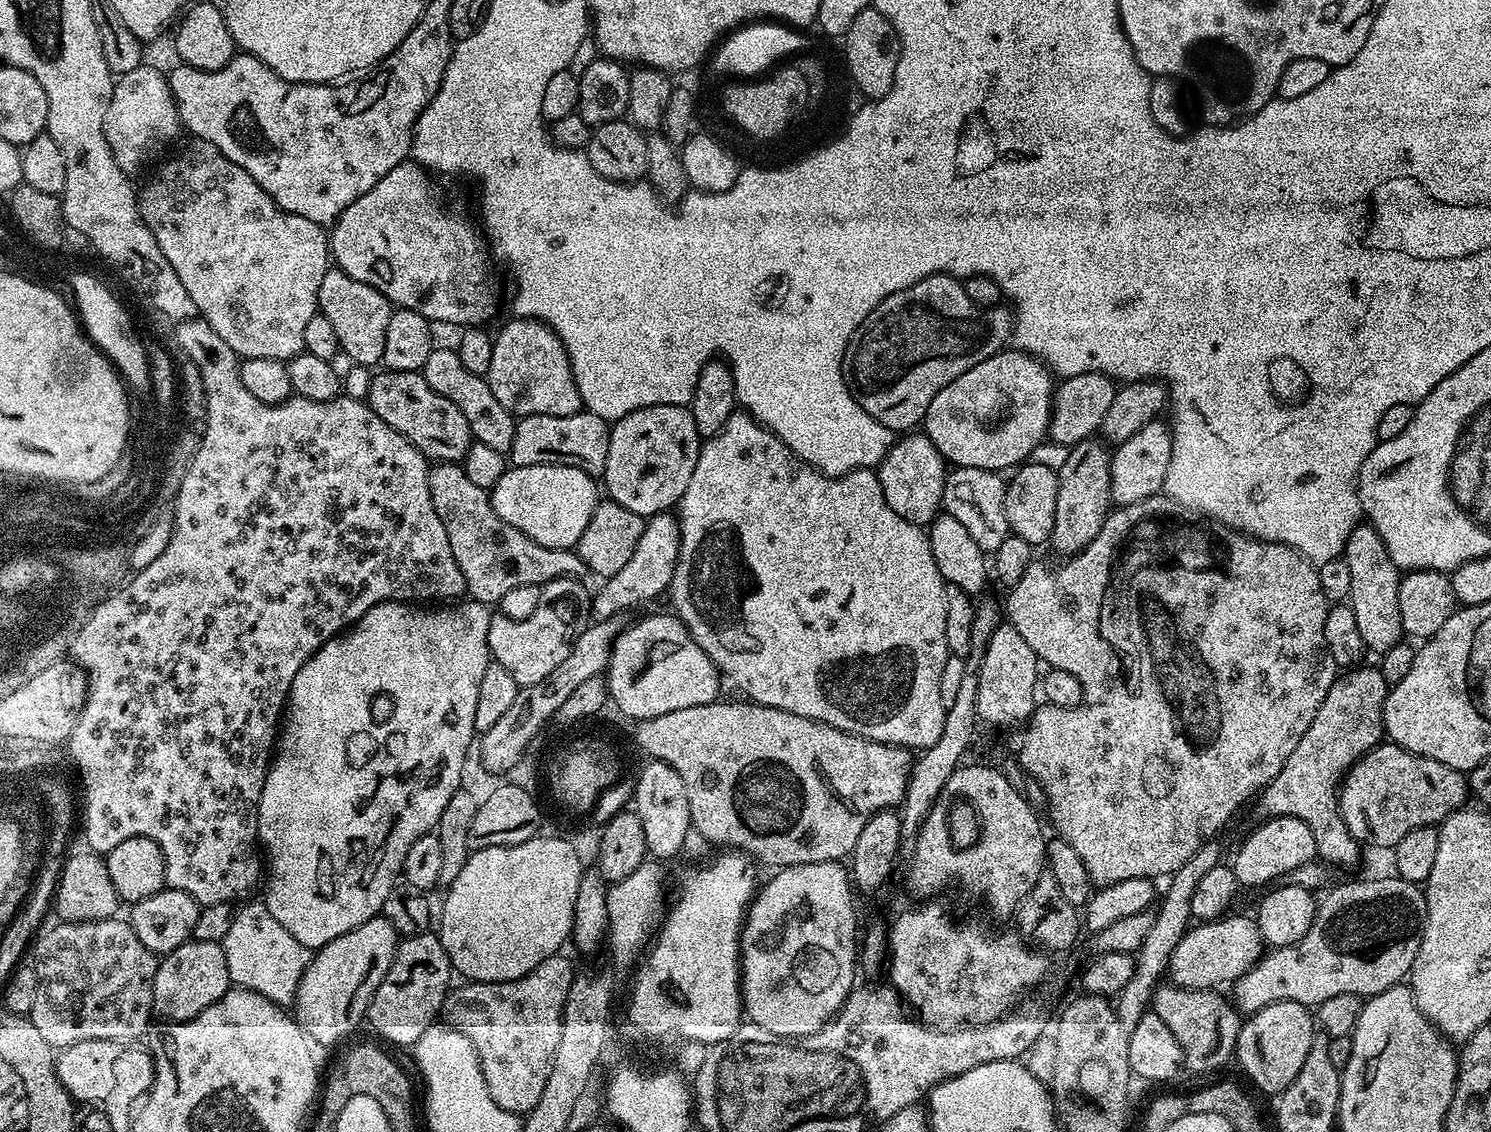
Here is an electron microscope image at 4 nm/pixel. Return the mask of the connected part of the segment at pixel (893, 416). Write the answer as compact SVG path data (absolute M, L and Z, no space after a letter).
M927 276L919 280L914 286L910 286L906 290L898 290L894 294L890 294L890 298L886 298L876 307L876 309L868 315L862 322L862 326L854 335L848 344L848 349L844 355L844 383L852 391L852 396L858 402L858 406L862 406L862 410L866 410L866 414L870 414L870 418L874 418L882 426L886 426L894 434L904 434L915 426L923 425L926 410L930 410L930 402L934 402L938 390L950 386L950 382L954 382L954 378L958 378L962 374L966 374L966 370L970 370L974 366L978 366L978 362L982 362L986 358L990 358L996 352L1005 351L1006 345L1012 340L1012 326L1014 316L1007 307L997 306L994 308L980 308L970 300L970 294L966 294L963 283L955 276Z

